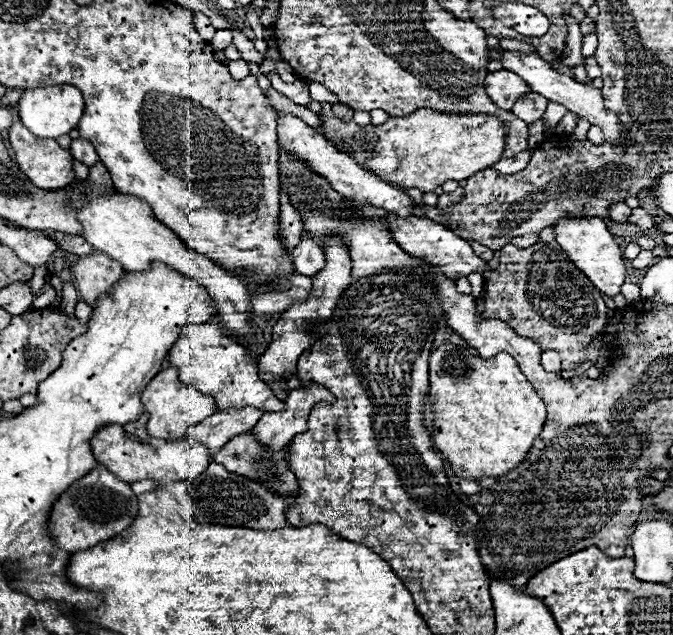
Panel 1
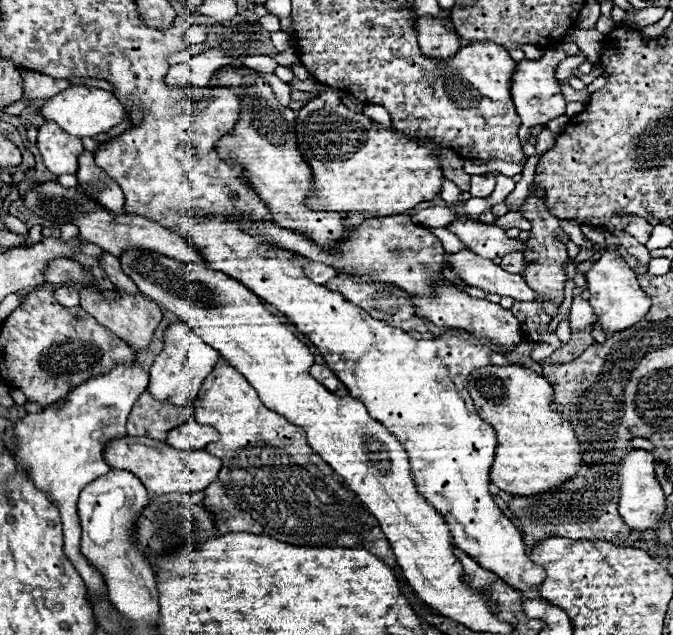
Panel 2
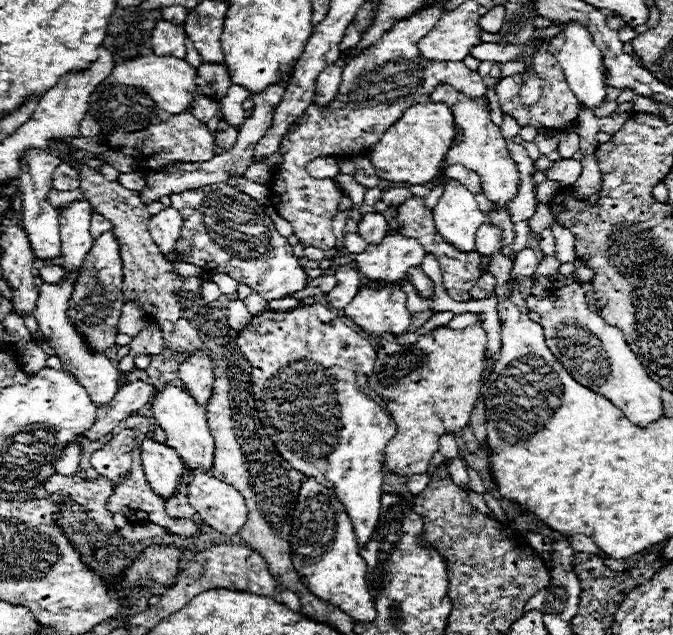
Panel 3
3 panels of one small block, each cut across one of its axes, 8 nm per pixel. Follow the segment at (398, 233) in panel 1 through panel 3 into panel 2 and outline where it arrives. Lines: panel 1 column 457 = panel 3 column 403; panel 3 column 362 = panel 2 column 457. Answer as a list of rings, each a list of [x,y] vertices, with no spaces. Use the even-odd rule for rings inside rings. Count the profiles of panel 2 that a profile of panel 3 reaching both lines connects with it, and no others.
[[[466,248],[456,254],[446,254],[446,264],[450,264],[450,268],[460,276],[466,286],[480,288],[488,294],[510,296],[520,302],[536,298],[536,292],[526,286],[520,274],[510,274],[498,264],[492,264],[492,260],[472,254]]]

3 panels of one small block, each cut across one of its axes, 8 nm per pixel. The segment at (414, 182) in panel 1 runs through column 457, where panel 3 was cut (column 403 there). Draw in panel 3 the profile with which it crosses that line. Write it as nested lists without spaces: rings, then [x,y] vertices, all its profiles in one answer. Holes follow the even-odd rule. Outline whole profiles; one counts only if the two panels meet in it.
[[[424,102],[410,106],[368,150],[372,166],[376,166],[376,176],[390,182],[410,182],[410,184],[428,184],[440,168],[452,140],[454,140],[454,116],[448,104],[442,102]]]

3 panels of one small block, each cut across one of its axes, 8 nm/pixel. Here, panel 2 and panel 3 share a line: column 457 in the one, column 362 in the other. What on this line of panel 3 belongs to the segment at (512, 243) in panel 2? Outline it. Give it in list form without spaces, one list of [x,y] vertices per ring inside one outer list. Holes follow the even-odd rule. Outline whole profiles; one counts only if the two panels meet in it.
[[[368,212],[358,224],[358,232],[366,238],[368,244],[380,244],[380,240],[388,234],[388,222],[378,212]]]

